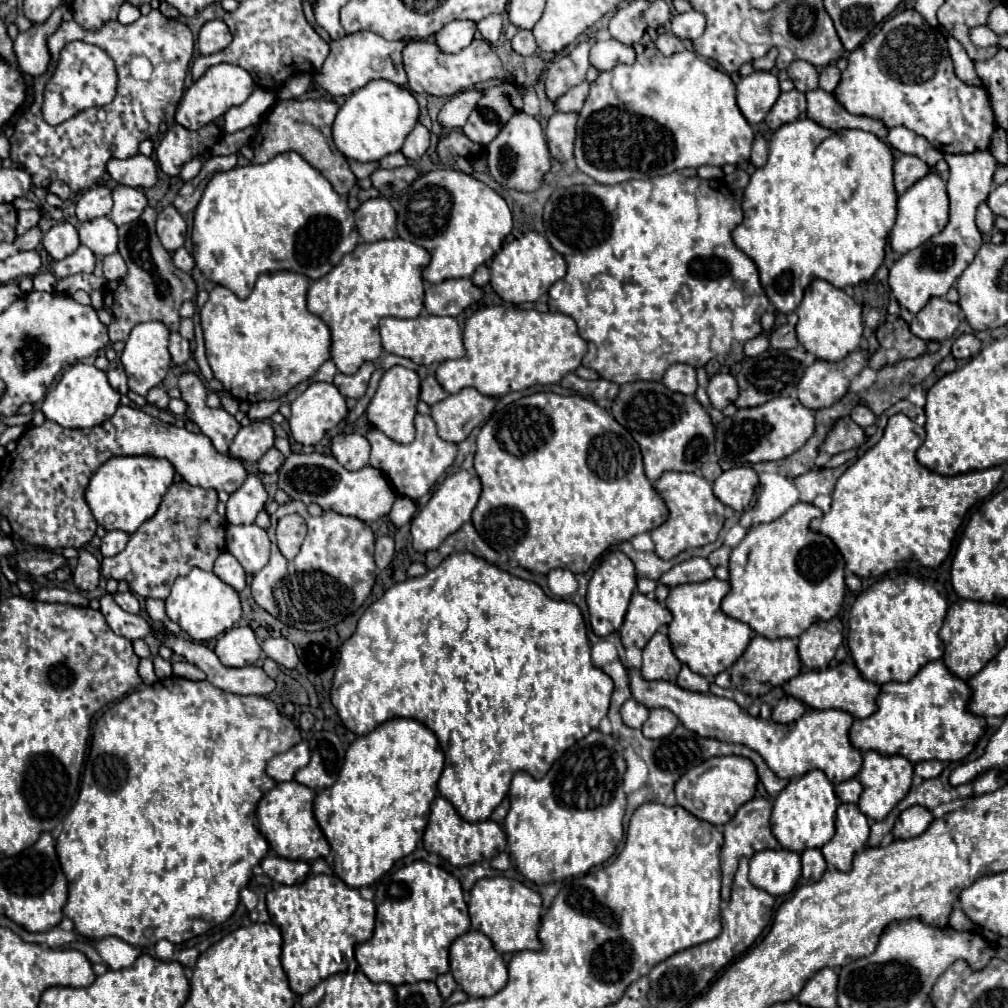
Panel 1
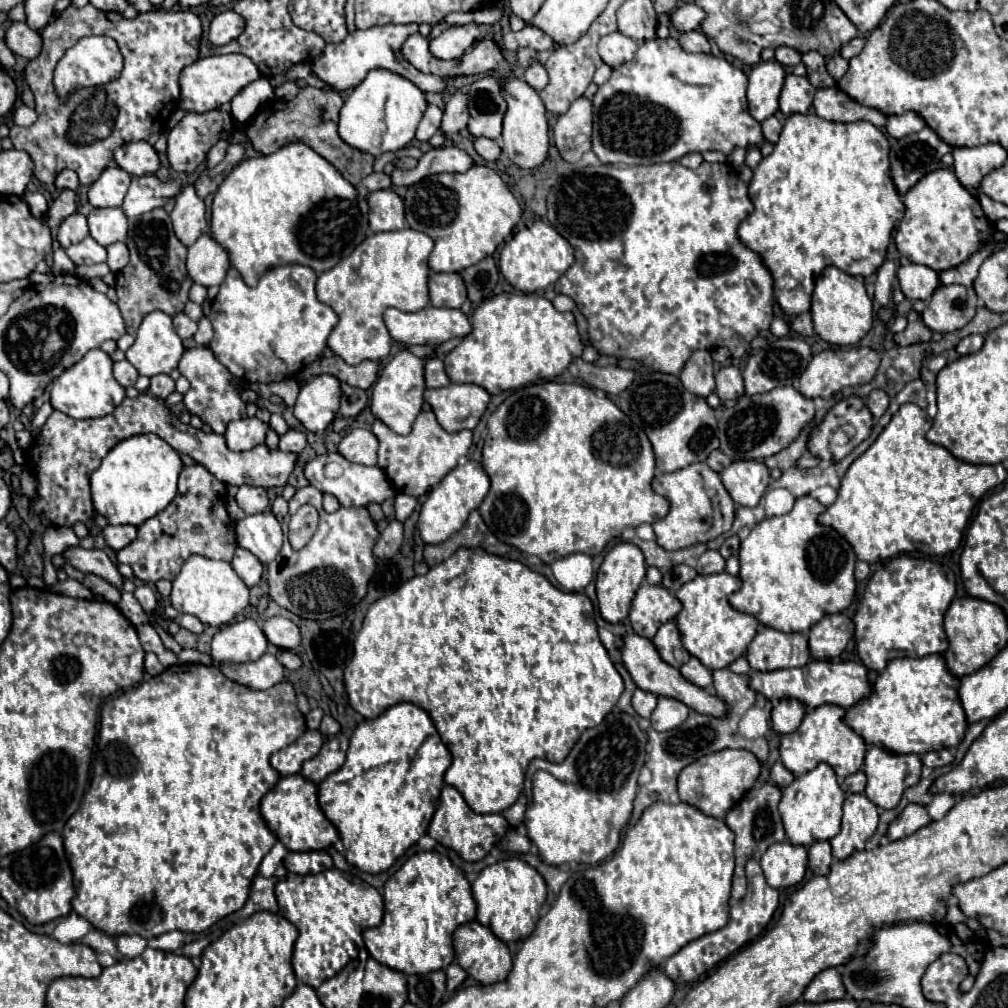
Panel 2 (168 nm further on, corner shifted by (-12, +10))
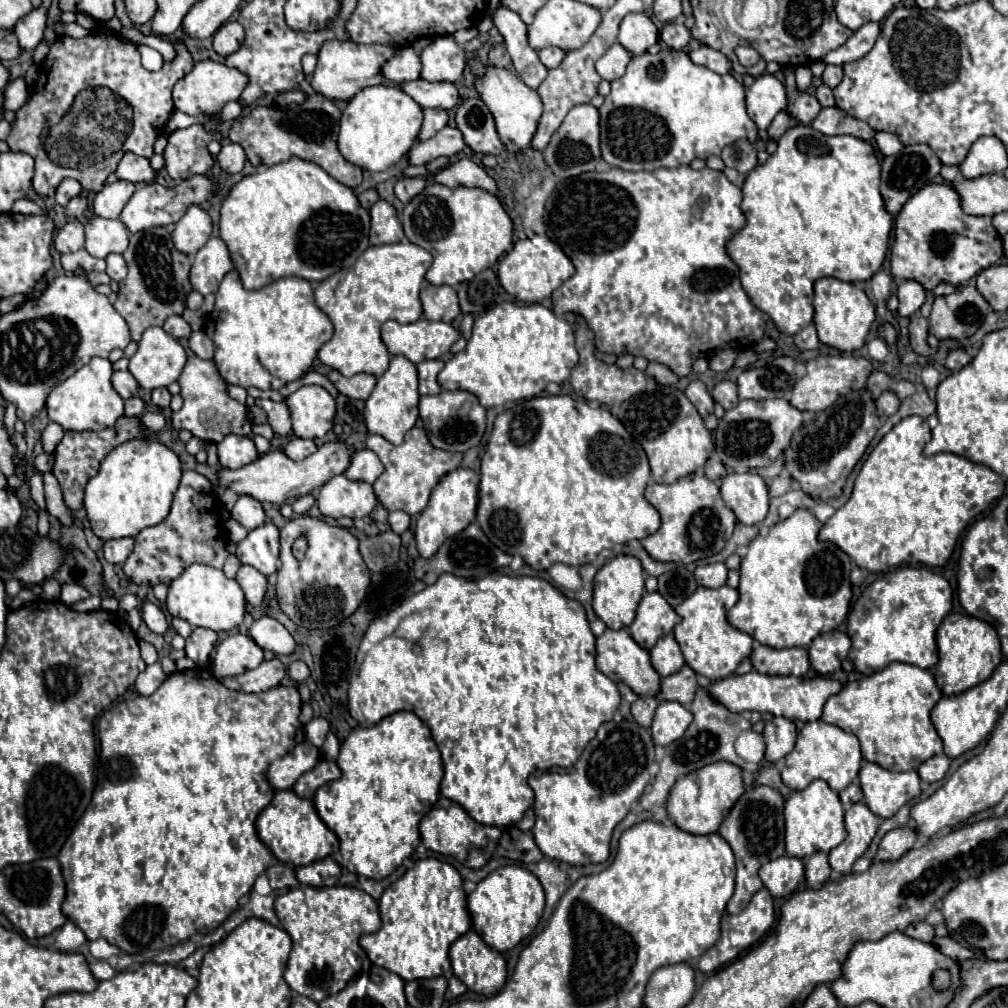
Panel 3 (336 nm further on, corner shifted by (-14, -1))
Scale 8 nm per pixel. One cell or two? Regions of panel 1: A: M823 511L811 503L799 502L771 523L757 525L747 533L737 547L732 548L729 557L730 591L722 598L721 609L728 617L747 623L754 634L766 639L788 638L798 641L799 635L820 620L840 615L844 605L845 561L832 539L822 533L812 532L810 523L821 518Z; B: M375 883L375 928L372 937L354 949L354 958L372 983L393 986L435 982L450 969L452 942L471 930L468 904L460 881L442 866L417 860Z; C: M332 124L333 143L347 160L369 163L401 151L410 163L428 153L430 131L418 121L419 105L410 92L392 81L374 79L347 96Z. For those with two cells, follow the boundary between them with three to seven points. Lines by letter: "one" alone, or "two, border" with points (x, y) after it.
A: one
B: one
C: two, border (418, 122), (405, 137), (401, 150)

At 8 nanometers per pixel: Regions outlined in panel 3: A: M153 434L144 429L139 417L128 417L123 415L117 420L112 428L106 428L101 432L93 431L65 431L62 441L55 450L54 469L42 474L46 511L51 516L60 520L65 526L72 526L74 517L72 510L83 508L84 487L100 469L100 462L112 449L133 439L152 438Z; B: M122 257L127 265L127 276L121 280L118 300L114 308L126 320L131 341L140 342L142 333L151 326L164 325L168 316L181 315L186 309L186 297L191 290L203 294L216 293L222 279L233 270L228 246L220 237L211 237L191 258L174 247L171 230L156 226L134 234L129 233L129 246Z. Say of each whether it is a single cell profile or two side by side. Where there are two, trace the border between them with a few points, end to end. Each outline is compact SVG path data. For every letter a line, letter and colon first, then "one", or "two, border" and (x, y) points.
A: two, border (51, 471), (61, 487), (63, 502), (71, 511)
B: two, border (192, 258), (188, 277), (192, 289)

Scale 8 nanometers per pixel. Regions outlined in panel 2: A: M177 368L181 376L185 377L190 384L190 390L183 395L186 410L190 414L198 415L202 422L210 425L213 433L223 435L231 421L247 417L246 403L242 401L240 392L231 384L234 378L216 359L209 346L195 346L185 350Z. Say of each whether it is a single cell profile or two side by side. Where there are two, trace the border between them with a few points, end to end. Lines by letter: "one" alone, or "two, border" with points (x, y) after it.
A: one

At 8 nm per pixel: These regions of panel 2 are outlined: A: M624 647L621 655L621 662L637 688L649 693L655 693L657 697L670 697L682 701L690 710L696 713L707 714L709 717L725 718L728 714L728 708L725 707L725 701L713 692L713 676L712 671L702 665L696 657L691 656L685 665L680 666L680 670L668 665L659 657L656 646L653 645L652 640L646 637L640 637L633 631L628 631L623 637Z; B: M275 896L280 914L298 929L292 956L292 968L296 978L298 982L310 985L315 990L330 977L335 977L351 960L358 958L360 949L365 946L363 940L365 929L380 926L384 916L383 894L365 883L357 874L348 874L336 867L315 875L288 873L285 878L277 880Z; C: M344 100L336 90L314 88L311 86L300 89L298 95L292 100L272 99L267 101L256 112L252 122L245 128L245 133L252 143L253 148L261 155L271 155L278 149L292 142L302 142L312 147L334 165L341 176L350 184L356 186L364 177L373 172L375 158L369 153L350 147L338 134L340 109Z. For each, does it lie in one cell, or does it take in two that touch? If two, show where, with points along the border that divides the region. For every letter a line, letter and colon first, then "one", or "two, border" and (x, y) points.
A: two, border (679, 670), (686, 679), (712, 691)
B: one
C: one

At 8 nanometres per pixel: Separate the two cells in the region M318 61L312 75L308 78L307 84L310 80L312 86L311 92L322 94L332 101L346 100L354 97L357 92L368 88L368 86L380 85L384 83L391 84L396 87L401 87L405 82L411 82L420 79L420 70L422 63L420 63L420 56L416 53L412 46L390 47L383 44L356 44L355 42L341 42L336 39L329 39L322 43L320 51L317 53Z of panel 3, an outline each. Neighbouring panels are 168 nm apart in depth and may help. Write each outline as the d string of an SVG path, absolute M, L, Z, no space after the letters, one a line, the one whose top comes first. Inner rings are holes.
M329 39L327 42L322 43L320 51L317 53L318 61L317 66L314 69L312 75L308 78L307 84L310 80L310 86L312 86L311 92L322 94L332 101L346 100L350 101L350 98L354 97L357 92L368 88L368 86L380 85L387 83L386 78L382 76L380 68L382 64L385 64L386 60L391 58L395 52L395 47L385 46L383 44L356 44L355 42L341 42L336 39Z
M401 46L382 64L380 72L386 78L387 83L396 87L401 87L405 82L420 79L420 56L412 46Z

